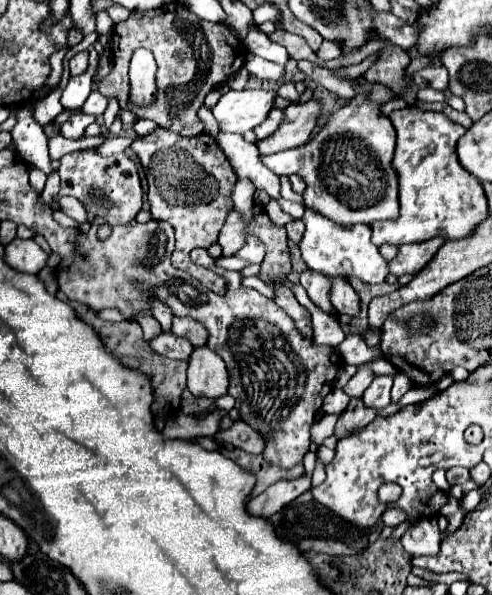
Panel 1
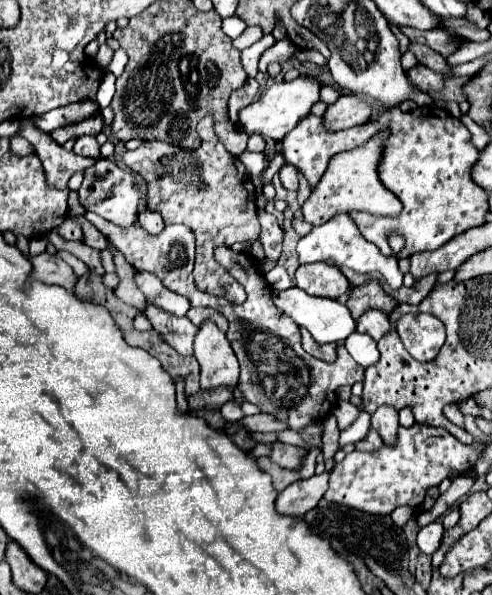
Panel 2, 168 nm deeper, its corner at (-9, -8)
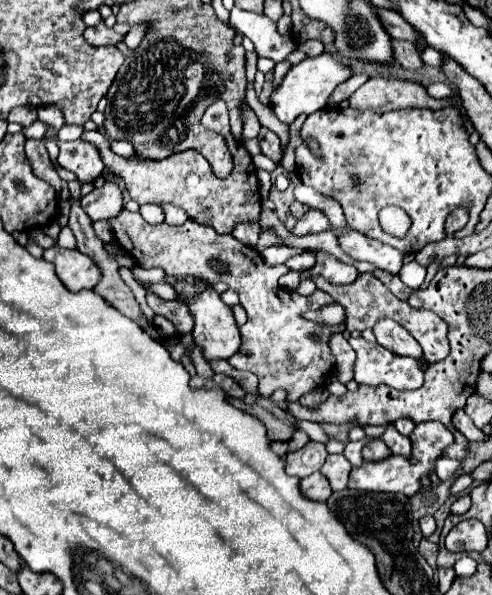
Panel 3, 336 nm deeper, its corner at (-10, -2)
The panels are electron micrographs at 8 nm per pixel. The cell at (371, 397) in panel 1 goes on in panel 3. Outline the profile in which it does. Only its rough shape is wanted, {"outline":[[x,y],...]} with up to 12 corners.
{"outline":[[386,425],[382,441],[396,455],[410,453],[410,439]]}

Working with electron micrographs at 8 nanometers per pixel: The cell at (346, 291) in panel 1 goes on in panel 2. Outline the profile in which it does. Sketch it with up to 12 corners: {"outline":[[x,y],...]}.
{"outline":[[367,311],[357,321],[357,331],[375,341],[391,331],[389,317]]}

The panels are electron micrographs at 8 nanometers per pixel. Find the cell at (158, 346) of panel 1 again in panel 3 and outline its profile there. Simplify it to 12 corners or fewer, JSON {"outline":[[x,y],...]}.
{"outline":[[146,293],[156,315],[162,315],[178,333],[192,331],[194,319],[186,305],[168,303]]}

